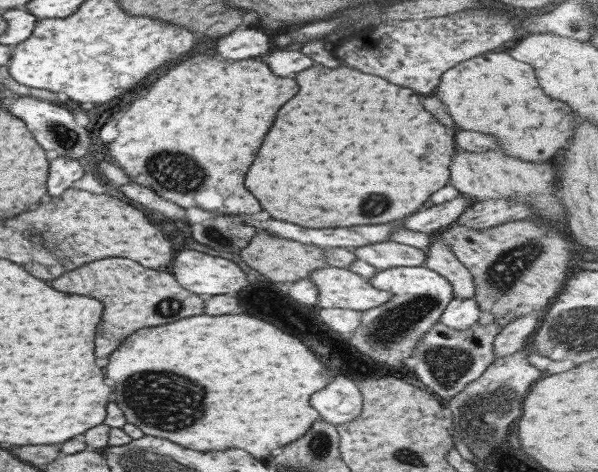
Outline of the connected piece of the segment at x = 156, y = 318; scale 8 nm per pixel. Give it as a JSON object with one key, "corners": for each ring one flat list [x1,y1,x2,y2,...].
{"corners":[[125,258,99,259,83,264,51,280,49,284,59,292,91,296,103,304,105,310,101,322,107,324,99,324,95,330,95,358,109,356,109,352,115,350,123,338,139,328,169,324,179,318,195,316,203,312,203,300,183,290,171,274,139,266,133,260,125,260]]}

